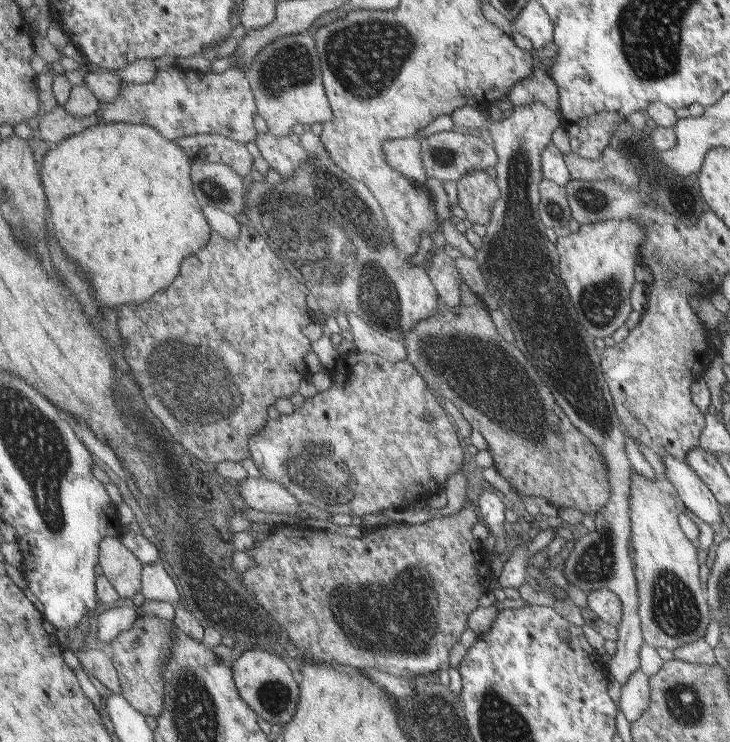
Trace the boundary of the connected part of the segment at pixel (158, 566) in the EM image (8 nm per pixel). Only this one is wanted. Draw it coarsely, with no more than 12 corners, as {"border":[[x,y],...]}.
{"border":[[162,562],[144,566],[146,600],[179,602]]}

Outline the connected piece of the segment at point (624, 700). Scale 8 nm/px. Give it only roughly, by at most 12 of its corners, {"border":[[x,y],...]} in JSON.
{"border":[[638,669],[616,687],[629,724],[649,701],[649,680]]}

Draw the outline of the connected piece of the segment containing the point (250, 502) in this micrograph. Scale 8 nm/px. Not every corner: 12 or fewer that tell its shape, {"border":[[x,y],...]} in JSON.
{"border":[[249,476],[236,488],[246,508],[290,515],[295,496],[271,480]]}

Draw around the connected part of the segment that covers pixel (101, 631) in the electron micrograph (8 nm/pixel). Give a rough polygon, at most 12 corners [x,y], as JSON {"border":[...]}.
{"border":[[106,608],[97,634],[106,646],[129,632],[138,620],[137,609]]}

